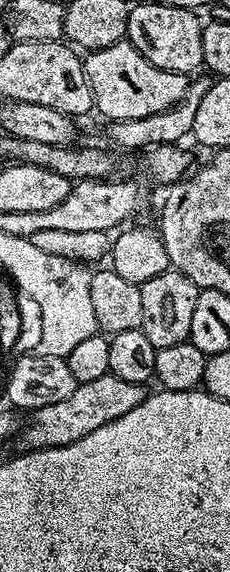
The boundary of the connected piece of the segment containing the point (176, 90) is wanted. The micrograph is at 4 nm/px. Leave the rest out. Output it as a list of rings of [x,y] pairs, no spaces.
[[[127,39],[113,43],[113,47],[88,52],[83,62],[83,70],[89,79],[89,87],[95,100],[94,108],[100,109],[111,121],[157,115],[161,111],[172,109],[187,97],[188,74],[155,67]]]

